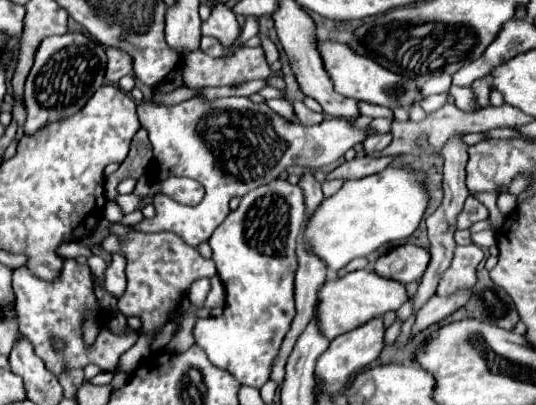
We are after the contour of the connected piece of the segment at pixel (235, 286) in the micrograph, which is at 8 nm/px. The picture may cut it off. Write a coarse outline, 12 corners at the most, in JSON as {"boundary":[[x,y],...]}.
{"boundary":[[303,192],[241,198],[209,238],[223,314],[195,322],[241,384],[271,378],[295,318]]}

